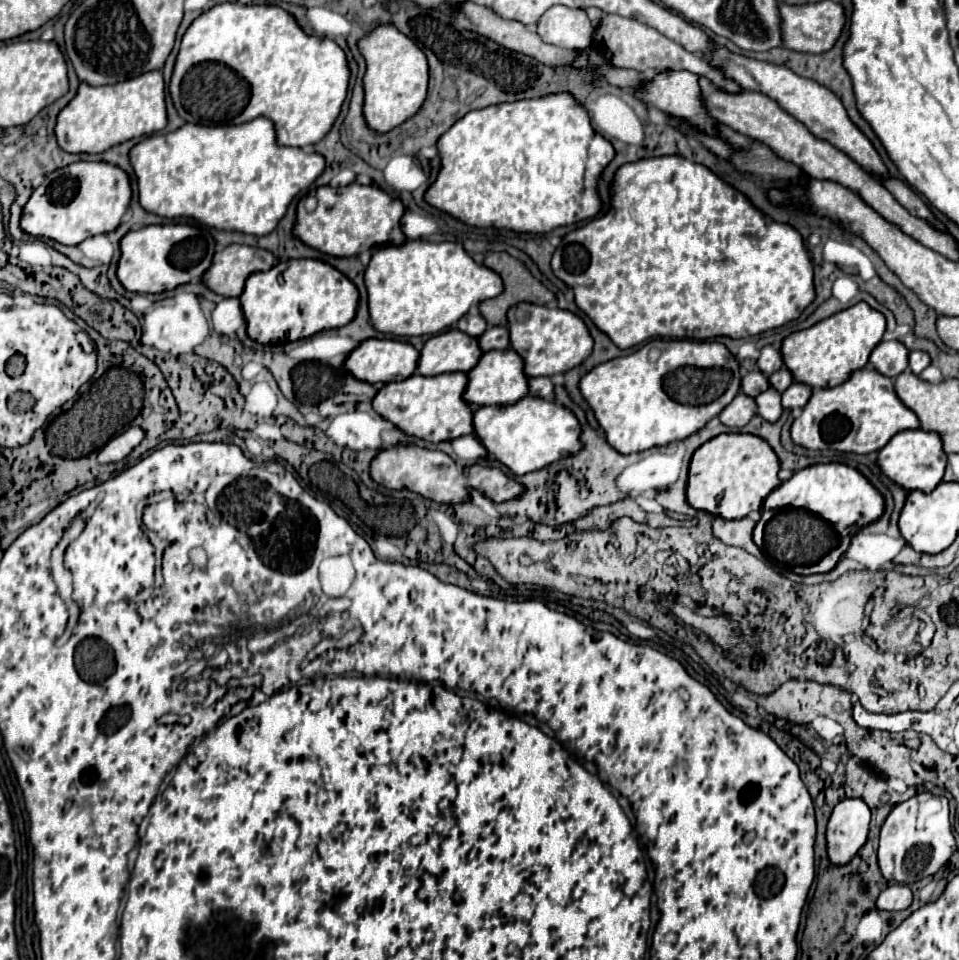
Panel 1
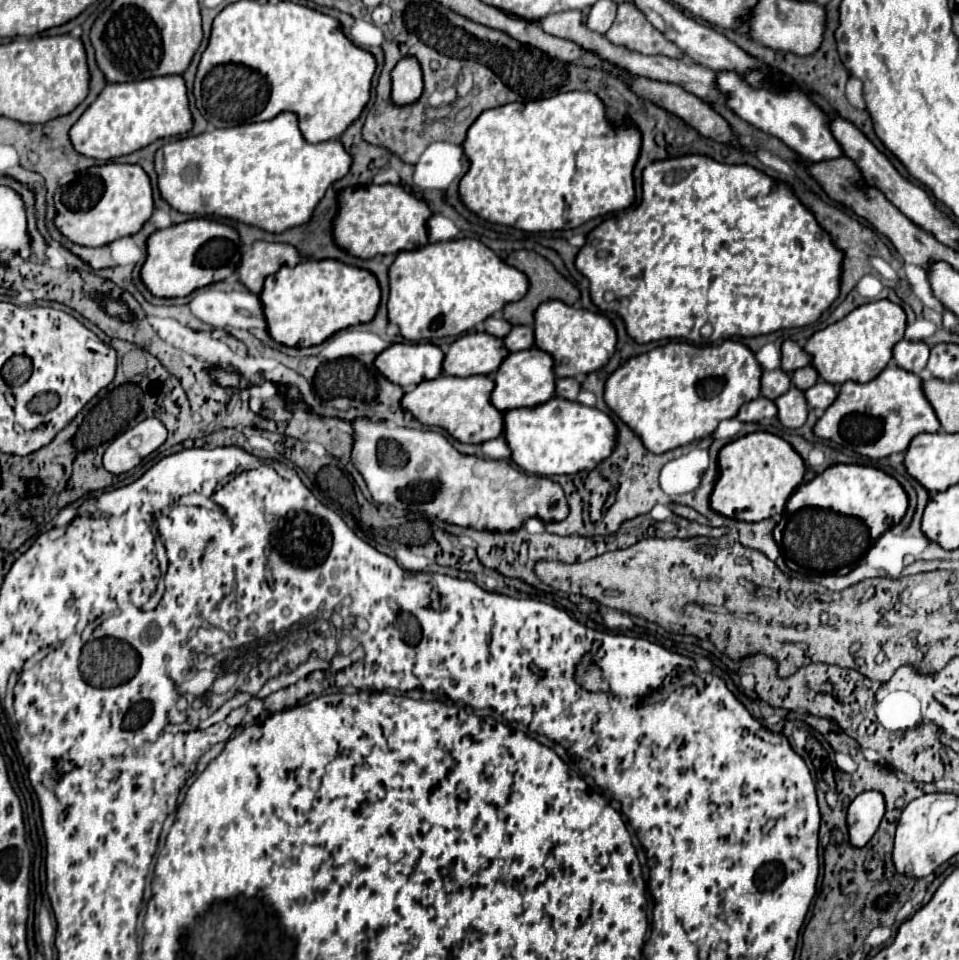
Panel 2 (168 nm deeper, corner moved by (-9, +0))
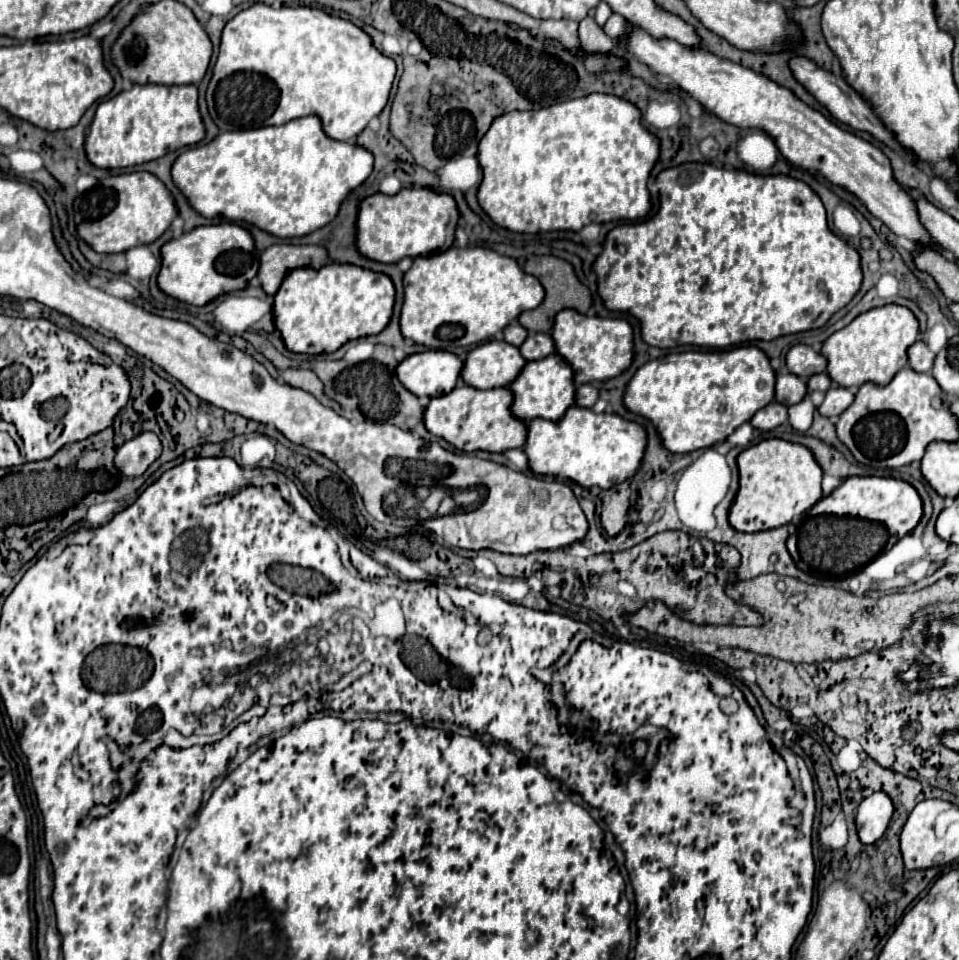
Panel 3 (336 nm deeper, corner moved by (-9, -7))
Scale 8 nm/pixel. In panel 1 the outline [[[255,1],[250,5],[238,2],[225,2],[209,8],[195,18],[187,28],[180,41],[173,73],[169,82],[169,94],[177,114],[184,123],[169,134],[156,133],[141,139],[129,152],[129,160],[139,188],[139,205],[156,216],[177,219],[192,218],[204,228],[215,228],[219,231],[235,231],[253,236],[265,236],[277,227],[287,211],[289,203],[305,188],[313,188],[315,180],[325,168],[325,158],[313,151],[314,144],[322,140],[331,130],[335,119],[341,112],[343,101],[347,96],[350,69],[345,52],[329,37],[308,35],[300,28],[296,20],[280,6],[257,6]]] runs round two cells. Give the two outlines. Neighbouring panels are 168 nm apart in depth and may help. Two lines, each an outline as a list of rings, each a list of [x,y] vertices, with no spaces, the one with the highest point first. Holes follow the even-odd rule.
[[[225,2],[195,18],[180,41],[169,94],[184,123],[205,126],[237,125],[257,117],[273,123],[281,146],[313,148],[331,130],[347,96],[350,69],[345,52],[329,37],[308,35],[280,6]]]
[[[257,117],[254,120],[237,124],[237,125],[219,125],[205,126],[200,124],[183,123],[180,128],[175,131],[168,132],[169,134],[156,133],[141,139],[137,142],[129,152],[129,160],[133,166],[134,174],[137,179],[137,188],[139,188],[139,205],[141,208],[155,214],[156,216],[177,219],[177,218],[192,218],[204,228],[215,228],[219,231],[235,231],[253,236],[265,236],[277,227],[280,220],[287,211],[289,203],[300,193],[305,193],[305,188],[309,186],[313,188],[315,180],[320,176],[325,168],[325,158],[321,154],[313,151],[313,148],[297,148],[289,146],[281,146],[276,142],[275,130],[271,120],[267,118]]]

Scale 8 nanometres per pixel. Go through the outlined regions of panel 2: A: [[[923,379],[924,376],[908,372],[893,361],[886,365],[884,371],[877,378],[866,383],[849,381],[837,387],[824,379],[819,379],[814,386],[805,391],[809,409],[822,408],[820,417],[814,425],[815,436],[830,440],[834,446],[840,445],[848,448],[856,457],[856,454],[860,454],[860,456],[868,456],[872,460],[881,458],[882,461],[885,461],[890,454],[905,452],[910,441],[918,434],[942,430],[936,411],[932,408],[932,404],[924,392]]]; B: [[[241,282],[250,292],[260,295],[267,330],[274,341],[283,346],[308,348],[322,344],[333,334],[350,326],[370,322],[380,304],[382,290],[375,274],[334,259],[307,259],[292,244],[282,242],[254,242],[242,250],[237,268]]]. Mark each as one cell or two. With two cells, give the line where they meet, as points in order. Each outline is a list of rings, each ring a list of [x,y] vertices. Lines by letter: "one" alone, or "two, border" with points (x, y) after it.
A: two, border (838, 387), (835, 400), (821, 412)
B: two, border (306, 258), (293, 266), (281, 266), (272, 273), (264, 281), (260, 294)

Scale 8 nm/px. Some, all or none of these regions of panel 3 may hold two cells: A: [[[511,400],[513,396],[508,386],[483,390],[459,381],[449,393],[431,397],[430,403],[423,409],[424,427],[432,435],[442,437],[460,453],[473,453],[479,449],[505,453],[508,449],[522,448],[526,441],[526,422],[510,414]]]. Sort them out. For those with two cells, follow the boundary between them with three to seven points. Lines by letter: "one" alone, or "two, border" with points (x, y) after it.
A: one

